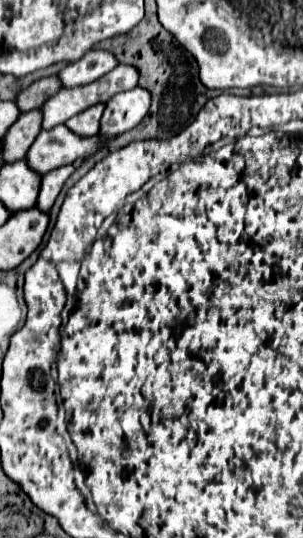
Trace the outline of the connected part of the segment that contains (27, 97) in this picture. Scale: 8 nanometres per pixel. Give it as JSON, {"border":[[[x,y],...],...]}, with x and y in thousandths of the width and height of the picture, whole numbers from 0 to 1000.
{"border":[[[152,143],[119,154],[106,154],[92,165],[66,169],[53,180],[53,199],[66,210],[92,210],[106,203],[132,203],[178,173],[198,169],[191,143]]]}

